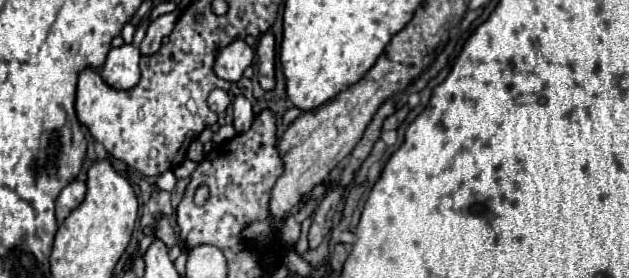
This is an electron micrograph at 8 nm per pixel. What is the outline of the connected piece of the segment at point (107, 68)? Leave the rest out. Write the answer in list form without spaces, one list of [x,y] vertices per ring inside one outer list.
[[[123,43],[121,47],[113,47],[107,55],[107,61],[101,69],[101,77],[113,89],[131,89],[139,81],[139,49]]]

